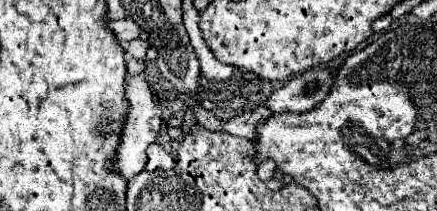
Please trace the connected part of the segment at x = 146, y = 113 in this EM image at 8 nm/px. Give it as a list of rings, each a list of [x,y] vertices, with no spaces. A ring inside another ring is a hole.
[[[138,73],[134,77],[126,79],[126,101],[128,101],[128,113],[122,125],[122,133],[120,133],[120,141],[118,147],[114,149],[114,157],[106,159],[106,169],[122,175],[126,181],[130,181],[134,175],[138,175],[148,157],[146,157],[146,147],[150,143],[156,141],[158,133],[160,133],[160,125],[162,125],[162,111],[158,109],[154,95],[150,93],[150,85],[146,81],[144,73]]]

